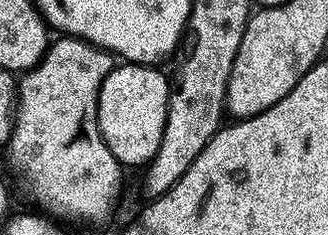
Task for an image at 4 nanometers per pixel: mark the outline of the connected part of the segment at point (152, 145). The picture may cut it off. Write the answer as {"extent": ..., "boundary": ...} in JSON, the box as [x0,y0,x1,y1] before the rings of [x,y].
{"extent":[97,62,171,166],"boundary":[[[125,62],[120,66],[122,68],[114,67],[101,82],[101,89],[97,95],[97,125],[102,138],[105,139],[105,145],[109,147],[111,154],[118,162],[125,166],[141,163],[144,165],[153,159],[153,155],[157,153],[161,145],[169,109],[171,84],[170,81],[165,81],[163,73],[156,72],[156,67],[132,62]]]}

